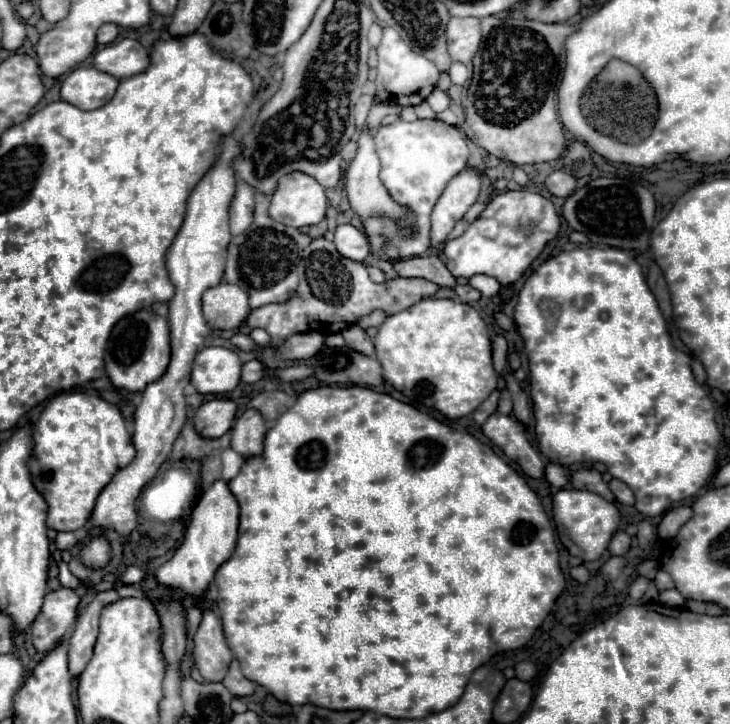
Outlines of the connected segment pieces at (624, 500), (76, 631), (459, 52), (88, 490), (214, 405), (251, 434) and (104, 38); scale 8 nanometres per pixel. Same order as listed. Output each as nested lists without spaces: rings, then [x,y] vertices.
[[[612,478],[610,482],[608,482],[608,486],[610,486],[610,490],[612,490],[612,494],[616,496],[616,500],[620,502],[620,504],[626,504],[626,506],[632,506],[636,500],[634,500],[634,494],[632,494],[632,490],[622,482],[622,480],[616,480],[616,478]]]
[[[108,590],[108,592],[98,592],[94,596],[94,600],[80,610],[78,620],[72,628],[72,634],[68,638],[68,666],[70,666],[70,674],[74,678],[78,678],[82,674],[82,670],[86,668],[86,662],[90,662],[92,654],[94,654],[94,642],[98,638],[100,632],[100,612],[106,604],[116,602],[120,596],[116,590]]]
[[[450,18],[446,28],[448,54],[452,60],[470,62],[482,42],[478,18]]]
[[[64,392],[54,396],[32,428],[32,456],[28,470],[32,484],[48,504],[48,528],[74,532],[82,528],[92,506],[110,478],[134,458],[132,436],[126,430],[122,412],[94,394]]]
[[[214,398],[198,408],[194,416],[194,428],[202,438],[220,438],[232,428],[234,414],[236,404],[232,400]]]
[[[246,410],[232,428],[232,448],[246,460],[262,456],[262,438],[266,434],[264,420],[260,412]]]
[[[104,24],[100,30],[98,30],[98,44],[110,44],[114,38],[118,36],[118,26],[116,24]]]

